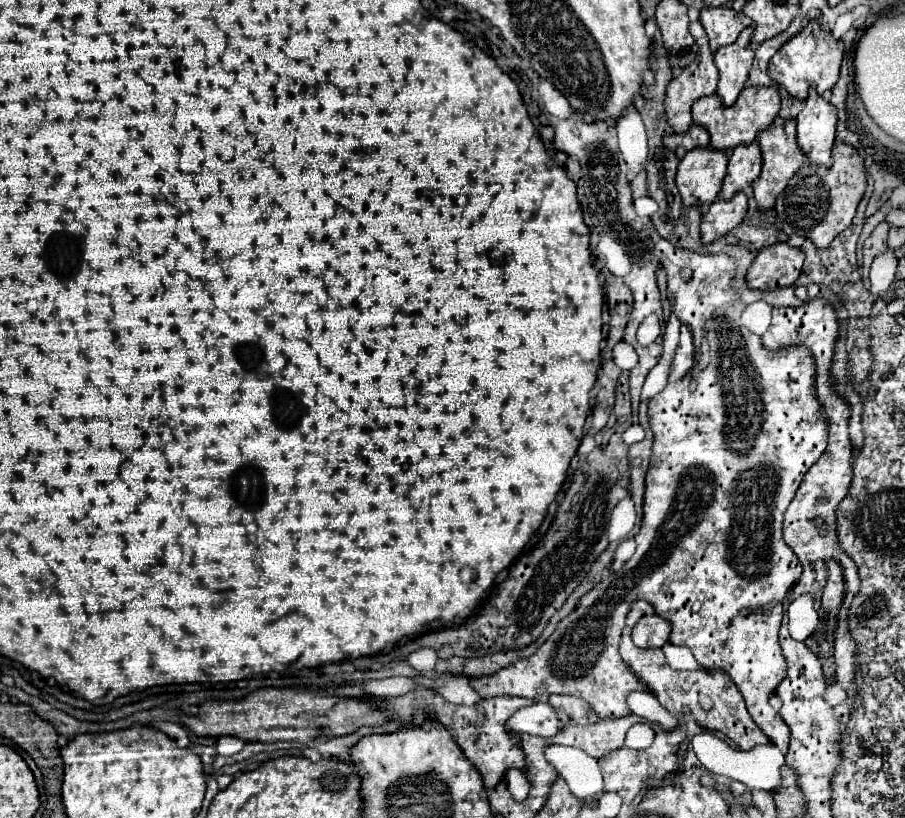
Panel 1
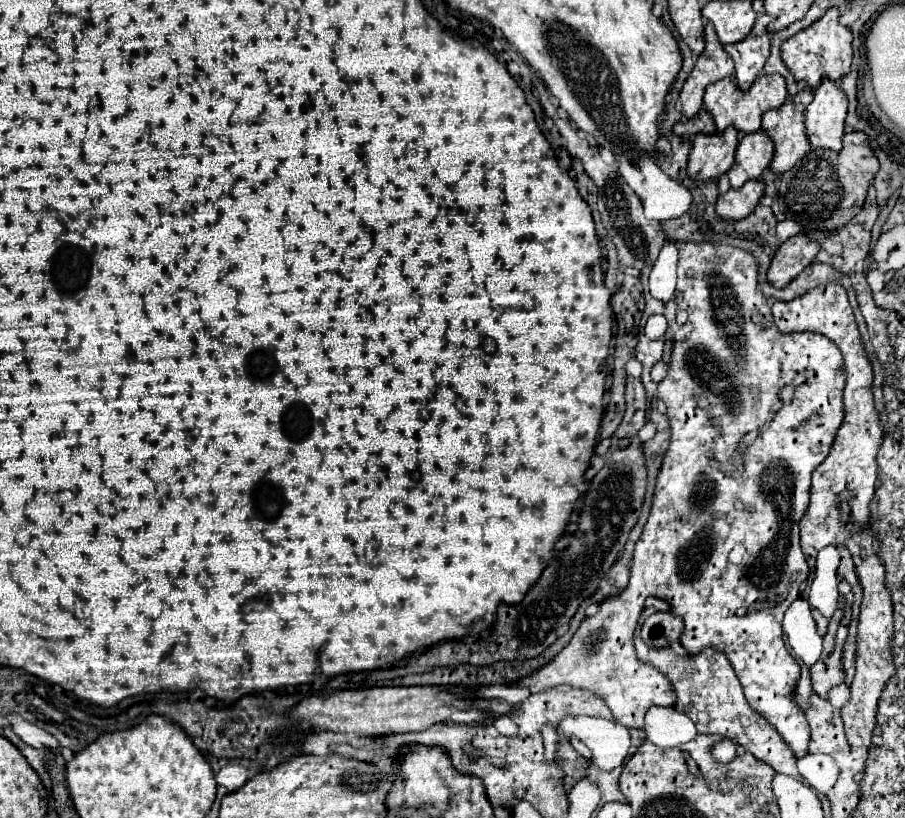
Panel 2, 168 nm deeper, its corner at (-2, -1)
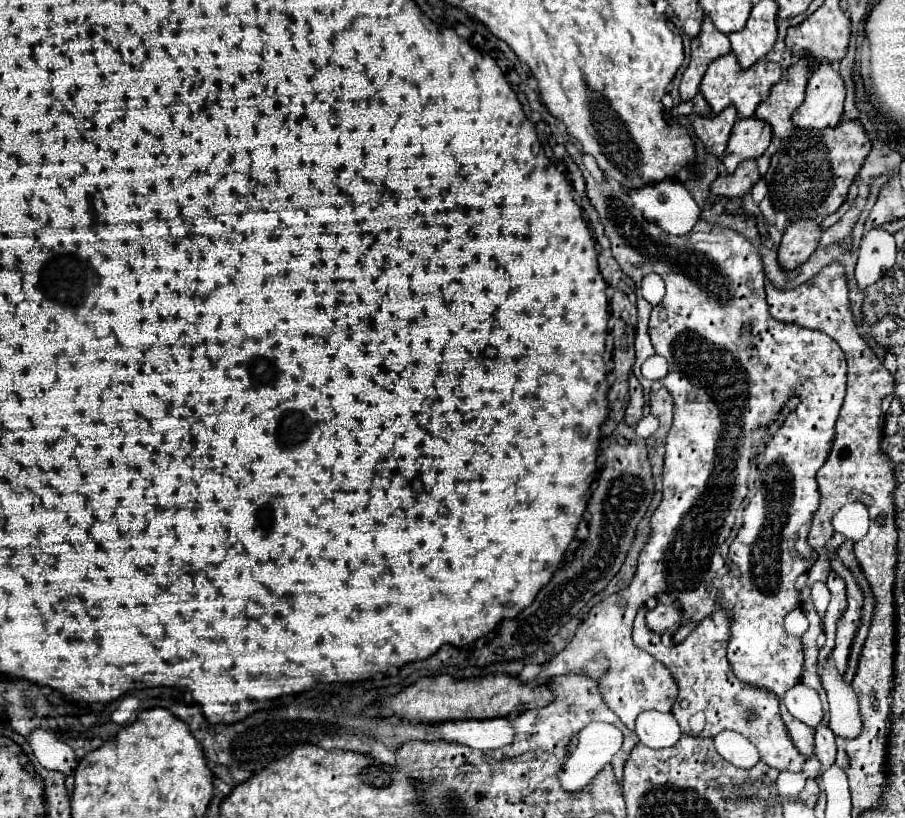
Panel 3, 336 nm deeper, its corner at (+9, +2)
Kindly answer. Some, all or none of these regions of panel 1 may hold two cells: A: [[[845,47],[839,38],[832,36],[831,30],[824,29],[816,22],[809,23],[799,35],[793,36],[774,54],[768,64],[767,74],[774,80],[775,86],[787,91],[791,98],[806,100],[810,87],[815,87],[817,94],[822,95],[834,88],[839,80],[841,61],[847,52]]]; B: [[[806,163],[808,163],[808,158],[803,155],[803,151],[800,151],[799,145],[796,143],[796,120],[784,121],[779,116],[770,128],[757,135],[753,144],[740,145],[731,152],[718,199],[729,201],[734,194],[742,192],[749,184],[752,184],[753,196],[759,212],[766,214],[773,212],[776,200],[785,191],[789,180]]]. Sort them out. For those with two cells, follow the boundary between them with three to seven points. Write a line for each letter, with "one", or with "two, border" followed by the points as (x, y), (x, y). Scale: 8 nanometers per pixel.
A: one
B: two, border (756, 141), (761, 155), (761, 168), (752, 185)

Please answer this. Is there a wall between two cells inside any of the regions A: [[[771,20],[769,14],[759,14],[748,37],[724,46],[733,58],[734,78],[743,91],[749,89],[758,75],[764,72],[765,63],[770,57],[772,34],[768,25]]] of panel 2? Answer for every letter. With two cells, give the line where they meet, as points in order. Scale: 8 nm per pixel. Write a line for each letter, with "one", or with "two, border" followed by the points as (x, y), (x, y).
A: one

